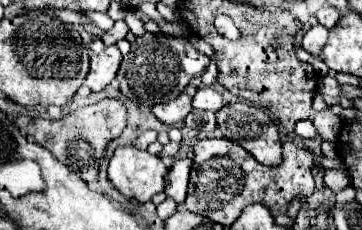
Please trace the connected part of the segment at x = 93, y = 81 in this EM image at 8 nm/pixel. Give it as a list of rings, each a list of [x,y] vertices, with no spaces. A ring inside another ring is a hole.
[[[115,46],[105,48],[101,54],[93,54],[91,56],[91,68],[89,68],[89,74],[85,78],[85,84],[93,92],[101,92],[115,78],[119,64],[121,64],[121,52]]]

